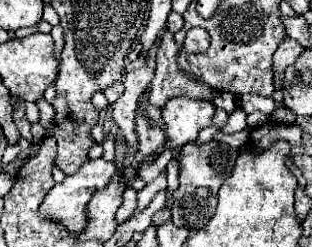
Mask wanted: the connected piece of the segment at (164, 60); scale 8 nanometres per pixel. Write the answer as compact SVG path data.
M166 30L162 34L156 52L156 74L154 80L150 82L150 104L164 106L168 100L178 96L212 100L214 90L208 86L200 86L198 82L190 80L190 76L184 76L178 70L176 56L178 56L178 44L174 42L174 34Z

